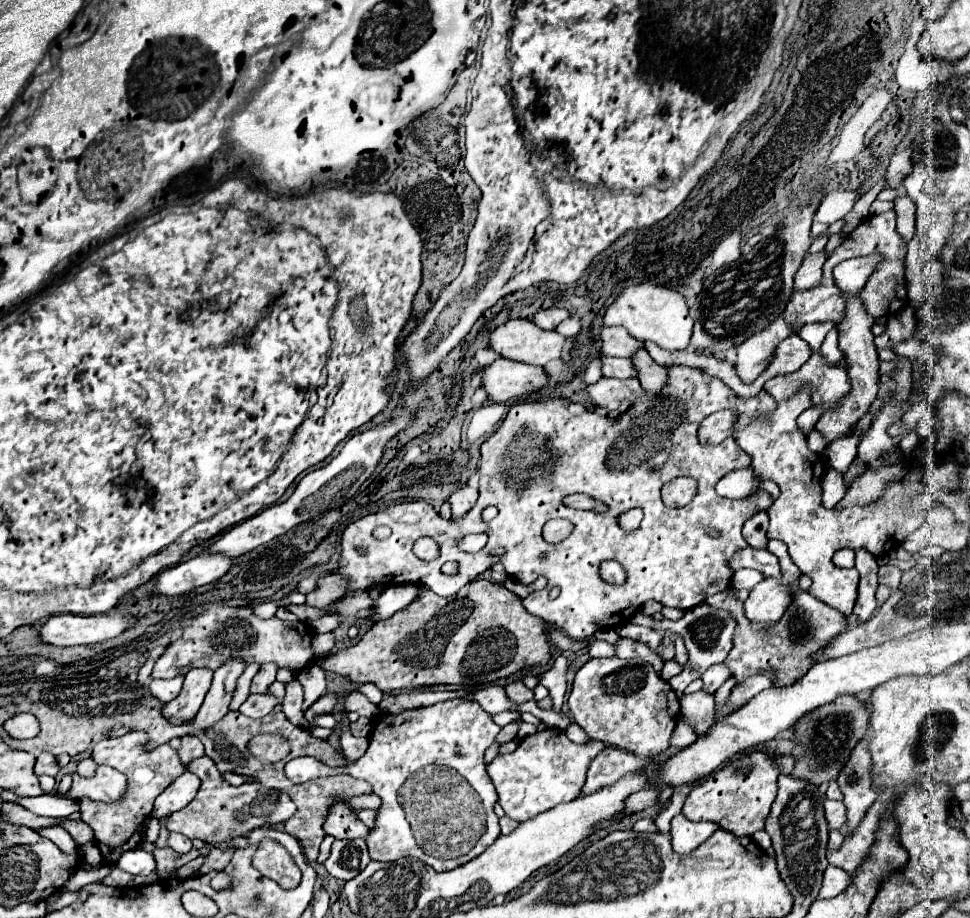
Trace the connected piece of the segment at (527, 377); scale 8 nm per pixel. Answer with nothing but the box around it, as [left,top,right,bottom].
[476,359,546,403]

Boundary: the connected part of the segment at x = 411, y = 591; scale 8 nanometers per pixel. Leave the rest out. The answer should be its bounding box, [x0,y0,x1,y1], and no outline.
[372,585,418,622]

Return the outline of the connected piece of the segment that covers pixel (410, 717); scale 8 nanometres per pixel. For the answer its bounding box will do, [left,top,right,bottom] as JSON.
[338,699,500,871]

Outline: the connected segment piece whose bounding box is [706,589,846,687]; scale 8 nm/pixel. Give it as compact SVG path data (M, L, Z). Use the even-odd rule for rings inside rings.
M796 589L794 601L788 607L788 611L784 613L784 617L768 629L758 623L756 623L756 627L752 627L752 623L748 623L746 615L744 615L744 605L736 595L710 595L706 599L706 603L728 609L732 613L732 617L738 621L734 647L724 661L730 667L730 673L738 679L738 683L764 669L774 669L776 671L774 685L780 685L780 687L790 685L808 671L808 665L812 665L810 655L816 653L818 649L822 649L834 635L838 635L846 629L844 615L840 615L838 611L832 611L832 607L824 607L824 603L820 603L818 599L814 599L810 593L806 593L802 589Z

